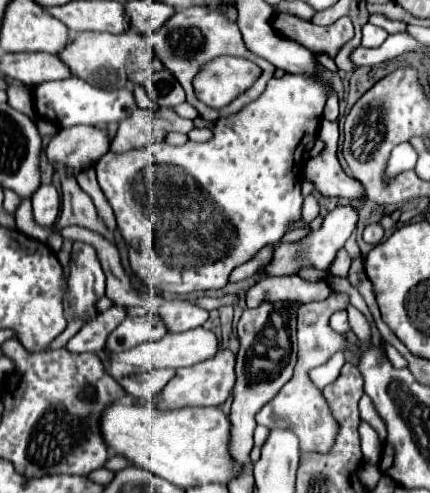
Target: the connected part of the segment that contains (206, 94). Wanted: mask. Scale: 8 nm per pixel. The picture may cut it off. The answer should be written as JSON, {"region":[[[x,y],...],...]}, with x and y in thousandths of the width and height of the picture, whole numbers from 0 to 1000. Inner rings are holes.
{"region":[[[509,114],[467,134],[449,162],[449,178],[467,207],[519,219],[565,191],[602,154],[607,142],[584,122]]]}

